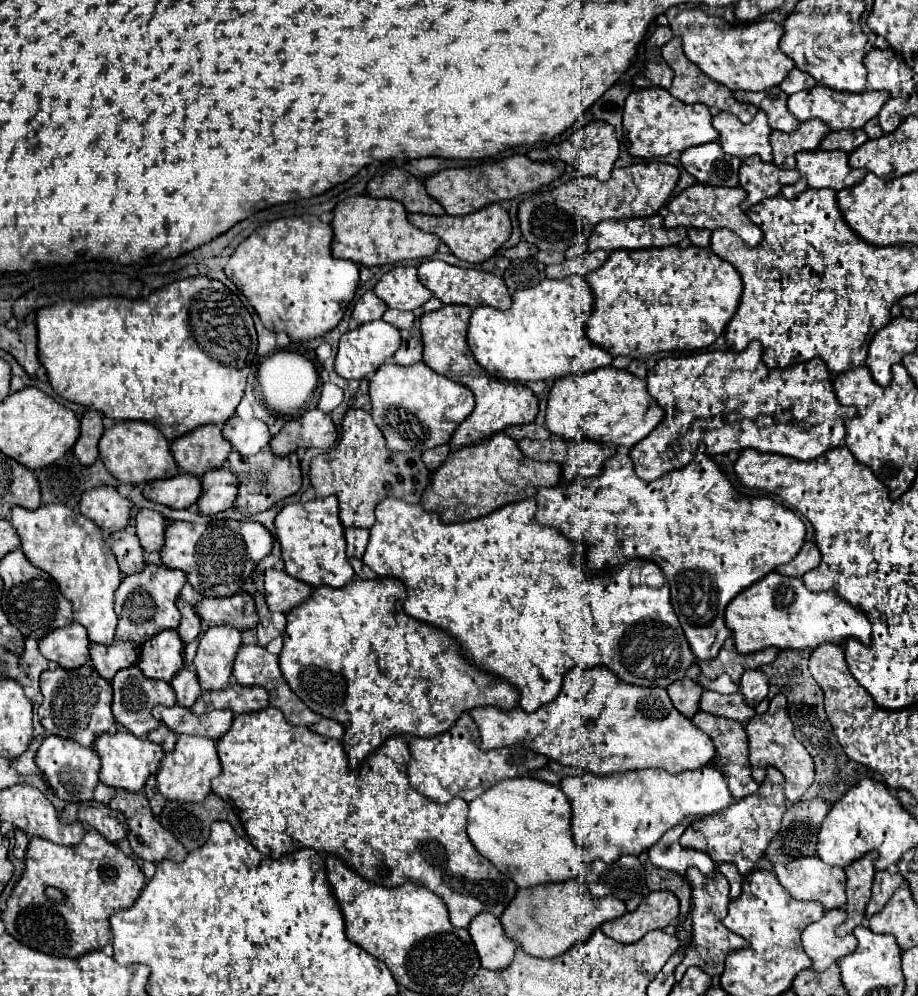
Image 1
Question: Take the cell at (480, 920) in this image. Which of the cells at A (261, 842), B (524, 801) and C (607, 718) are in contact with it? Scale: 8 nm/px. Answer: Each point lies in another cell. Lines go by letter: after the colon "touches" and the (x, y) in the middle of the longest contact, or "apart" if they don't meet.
A: touches (481, 913)
B: apart
C: apart

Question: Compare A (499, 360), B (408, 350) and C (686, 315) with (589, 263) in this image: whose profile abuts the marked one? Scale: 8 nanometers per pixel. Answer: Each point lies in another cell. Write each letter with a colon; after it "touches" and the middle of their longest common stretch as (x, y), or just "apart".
A: touches (566, 276)
B: apart
C: touches (598, 267)

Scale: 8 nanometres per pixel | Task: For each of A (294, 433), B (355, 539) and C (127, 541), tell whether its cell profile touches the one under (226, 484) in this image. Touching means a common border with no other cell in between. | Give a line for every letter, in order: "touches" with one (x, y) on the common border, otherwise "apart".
A: apart
B: apart
C: apart

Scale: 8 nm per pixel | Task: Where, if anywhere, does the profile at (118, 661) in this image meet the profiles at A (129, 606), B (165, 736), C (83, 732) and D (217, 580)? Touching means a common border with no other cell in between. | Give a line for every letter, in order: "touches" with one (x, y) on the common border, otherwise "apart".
A: touches (128, 640)
B: apart
C: touches (98, 672)
D: apart

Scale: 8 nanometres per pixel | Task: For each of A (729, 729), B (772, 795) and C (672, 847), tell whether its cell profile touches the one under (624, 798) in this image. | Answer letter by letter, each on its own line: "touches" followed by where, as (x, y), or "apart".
A: touches (725, 780)
B: touches (720, 810)
C: touches (673, 827)

